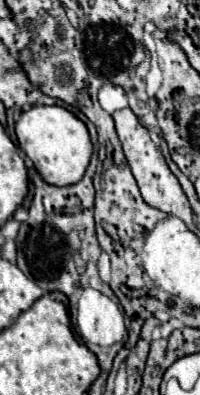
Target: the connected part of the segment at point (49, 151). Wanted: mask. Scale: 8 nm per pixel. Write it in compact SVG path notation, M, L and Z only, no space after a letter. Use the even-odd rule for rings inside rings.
M34 105L32 109L24 111L16 121L16 137L20 149L30 157L36 171L50 185L64 187L78 183L90 163L92 141L88 129L74 113L70 113L64 107Z

